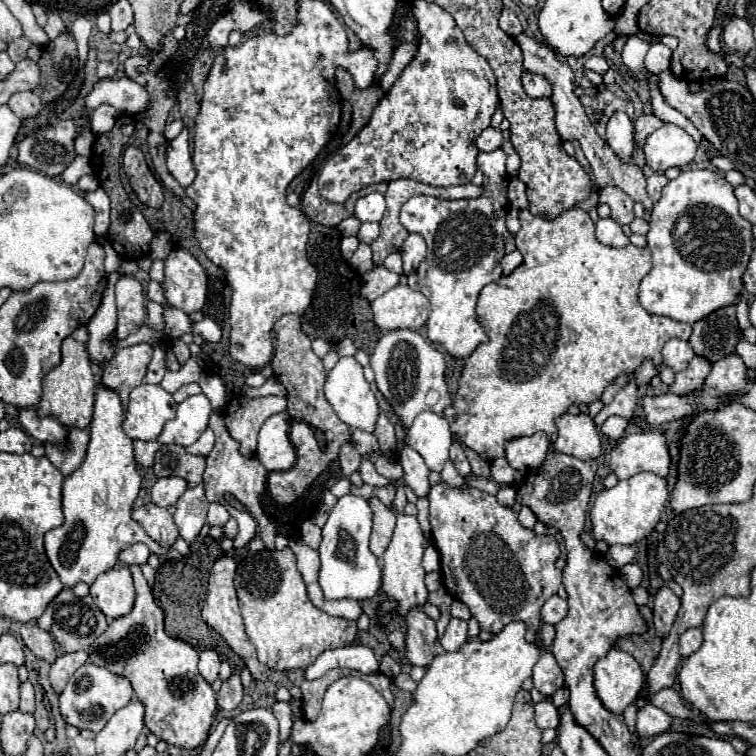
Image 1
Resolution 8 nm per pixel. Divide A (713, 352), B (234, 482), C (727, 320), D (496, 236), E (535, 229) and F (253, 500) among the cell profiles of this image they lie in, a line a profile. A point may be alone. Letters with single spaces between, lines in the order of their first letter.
A C
B F
D
E

